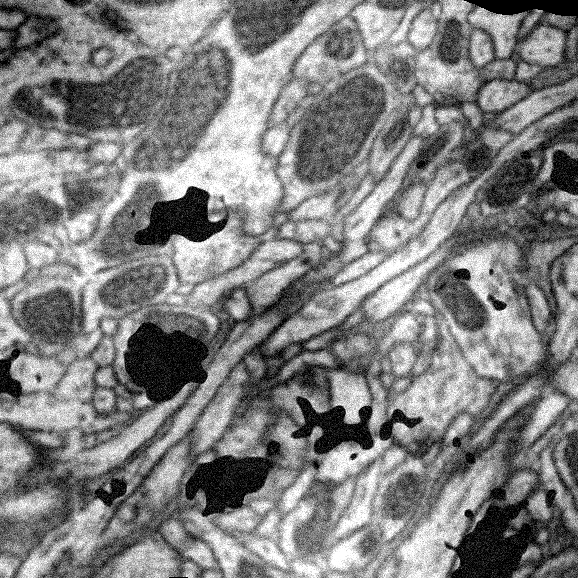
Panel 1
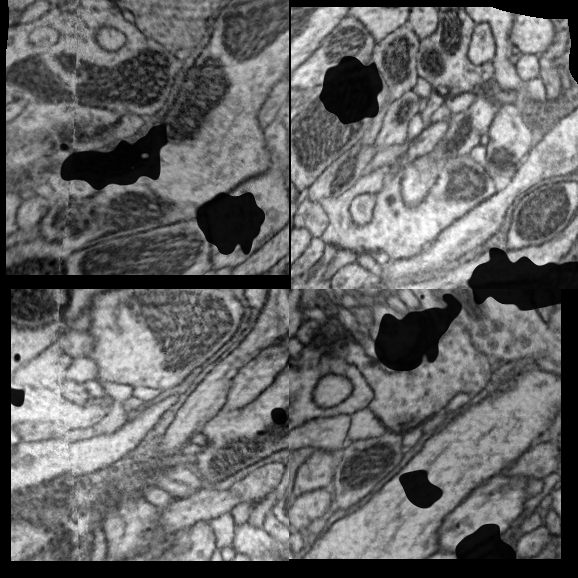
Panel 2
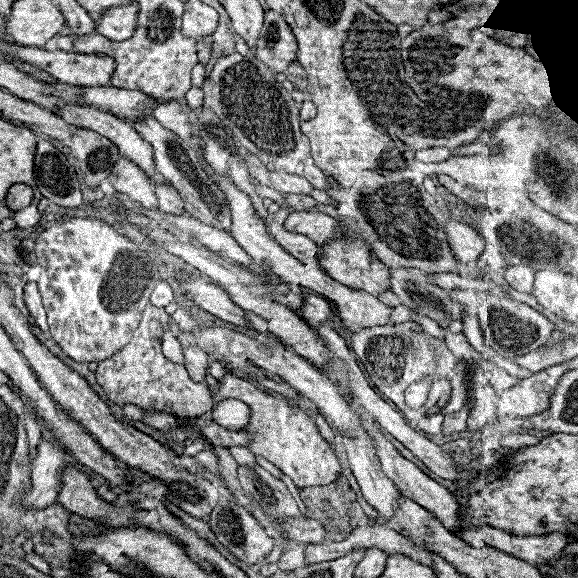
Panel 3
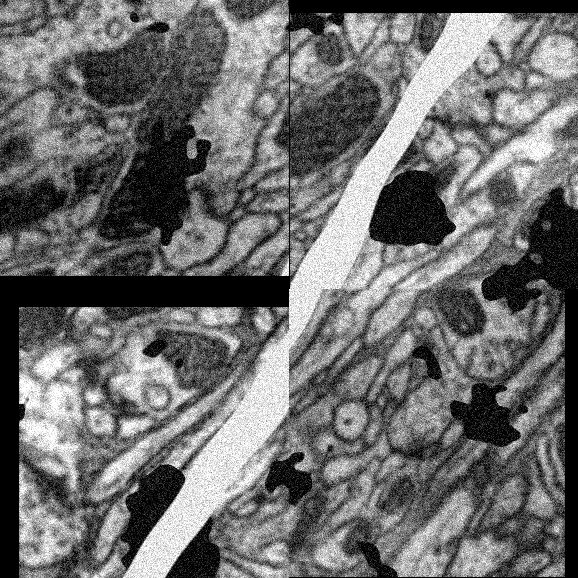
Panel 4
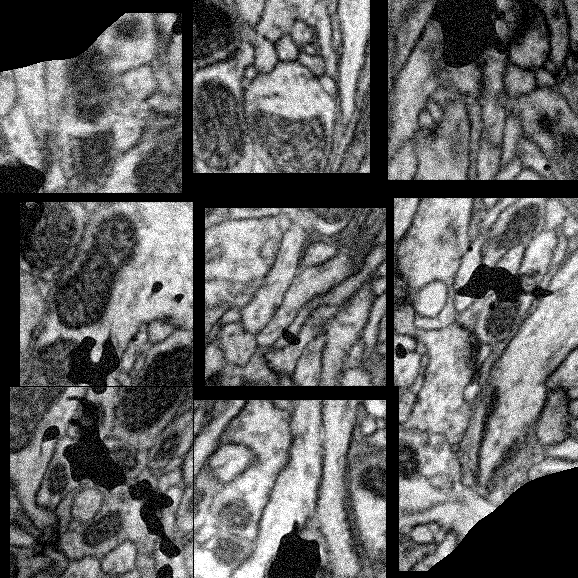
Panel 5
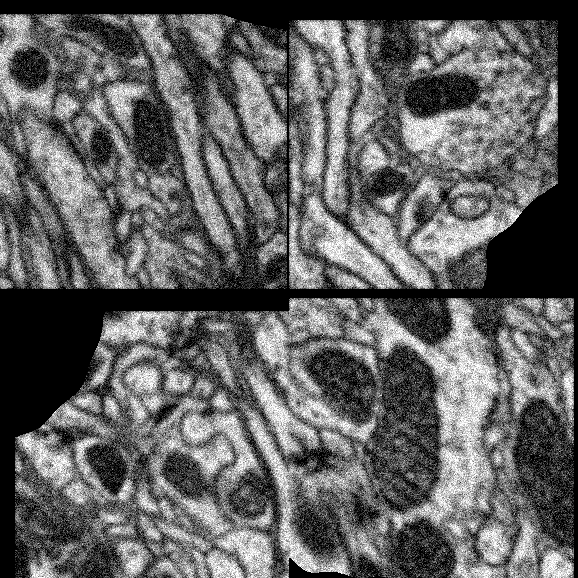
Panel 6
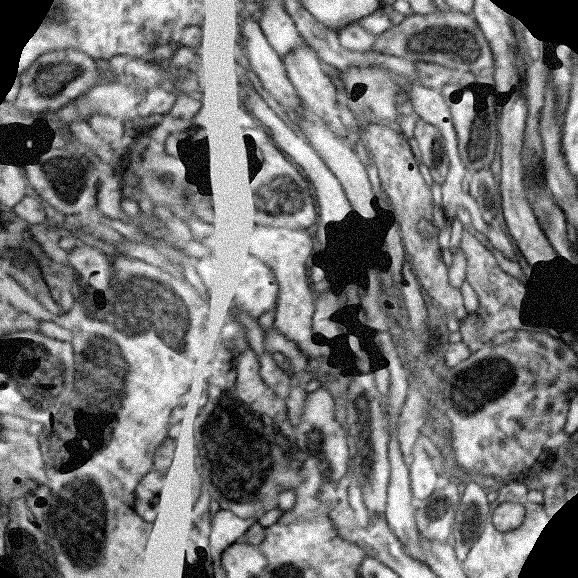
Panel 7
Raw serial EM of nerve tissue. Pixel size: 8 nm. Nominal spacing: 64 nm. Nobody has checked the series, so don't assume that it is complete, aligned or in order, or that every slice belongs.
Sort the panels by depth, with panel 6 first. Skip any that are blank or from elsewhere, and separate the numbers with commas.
6, 7, 3, 4, 1, 5, 2

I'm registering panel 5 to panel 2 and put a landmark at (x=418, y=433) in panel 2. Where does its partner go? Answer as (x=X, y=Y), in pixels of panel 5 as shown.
(x=483, y=357)

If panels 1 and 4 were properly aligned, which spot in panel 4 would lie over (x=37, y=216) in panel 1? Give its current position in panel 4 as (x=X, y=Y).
(x=44, y=200)

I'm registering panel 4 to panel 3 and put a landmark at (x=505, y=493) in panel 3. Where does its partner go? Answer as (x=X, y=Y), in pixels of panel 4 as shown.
(x=59, y=519)

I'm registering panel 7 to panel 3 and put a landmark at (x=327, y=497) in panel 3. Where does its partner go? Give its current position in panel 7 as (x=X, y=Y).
(x=379, y=111)

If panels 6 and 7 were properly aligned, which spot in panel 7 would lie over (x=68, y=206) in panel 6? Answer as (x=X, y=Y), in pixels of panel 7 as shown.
(x=405, y=210)

